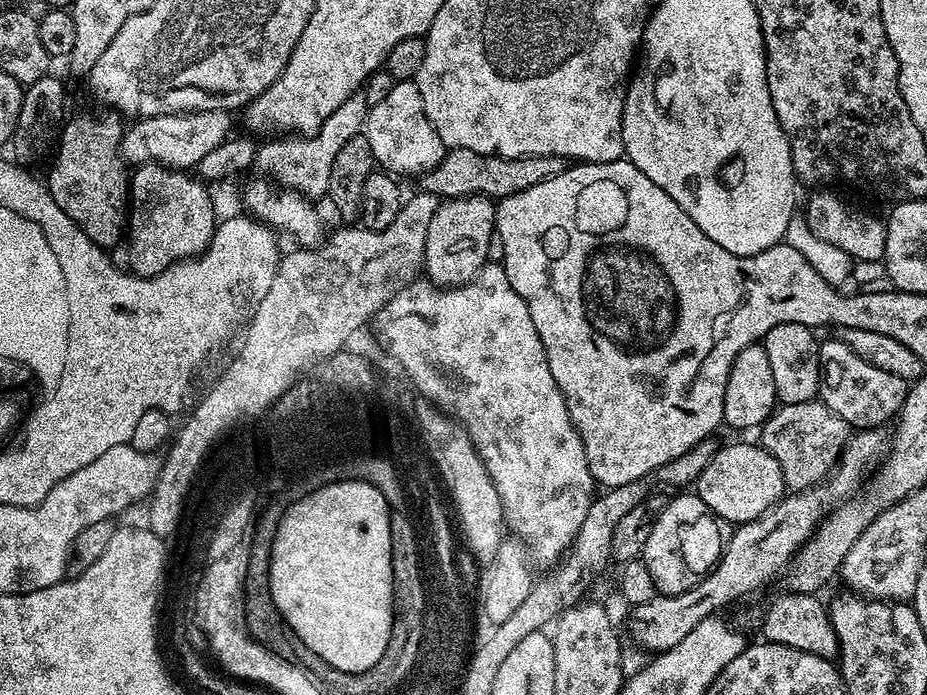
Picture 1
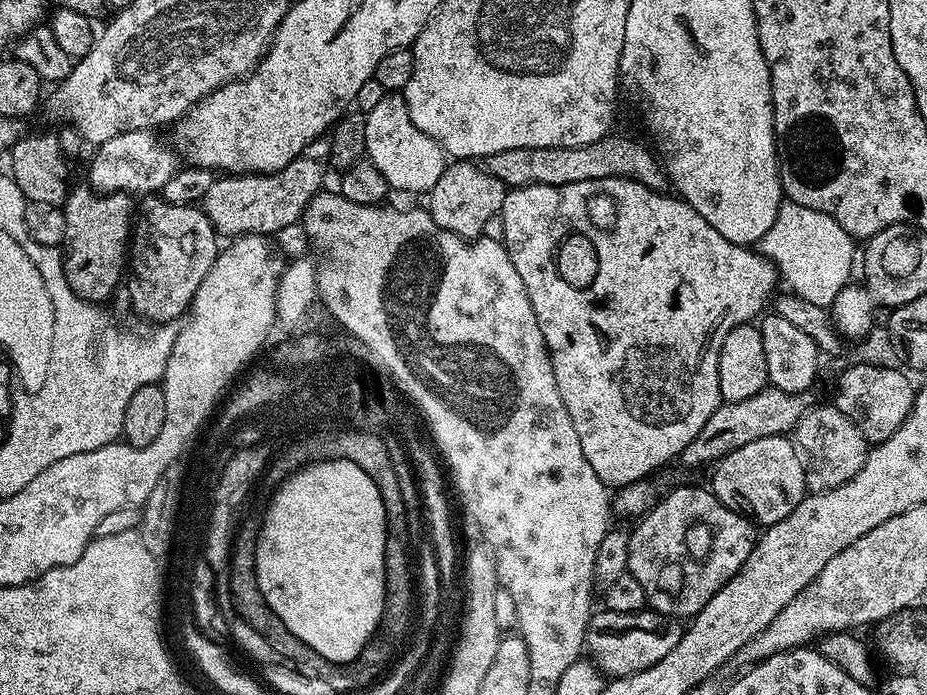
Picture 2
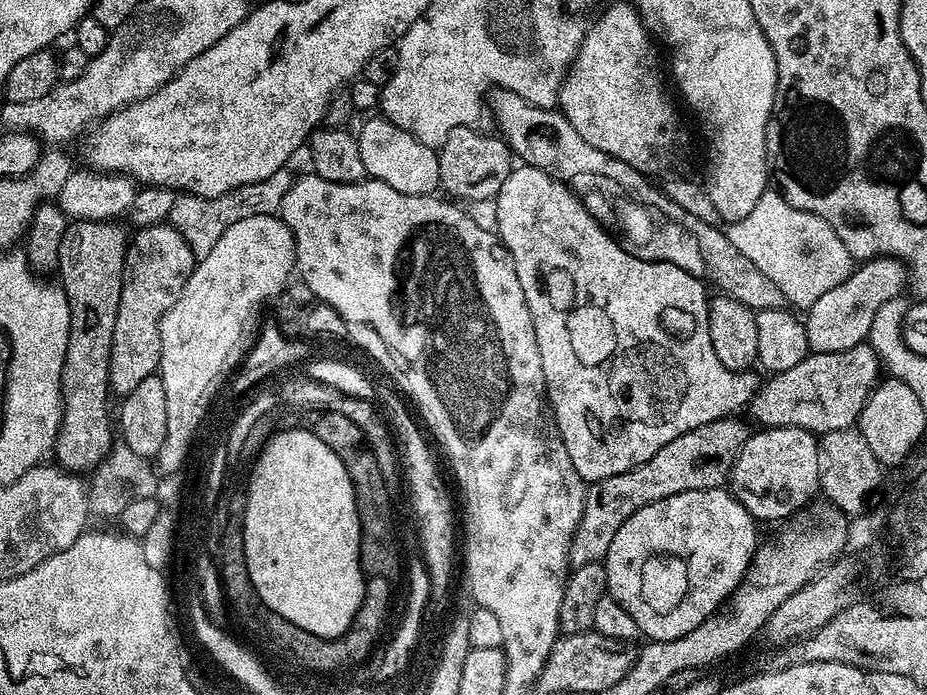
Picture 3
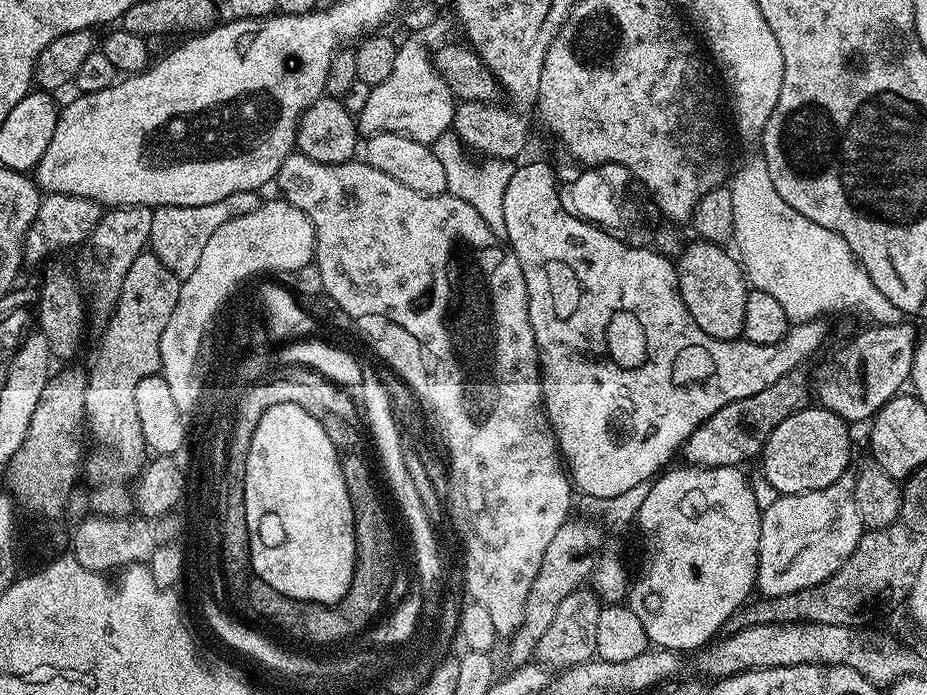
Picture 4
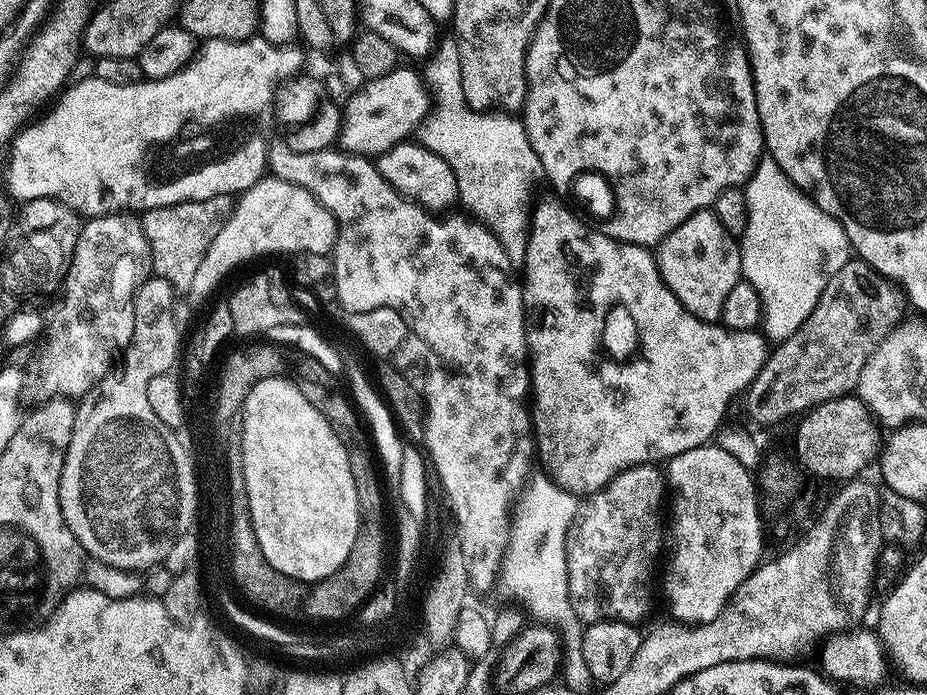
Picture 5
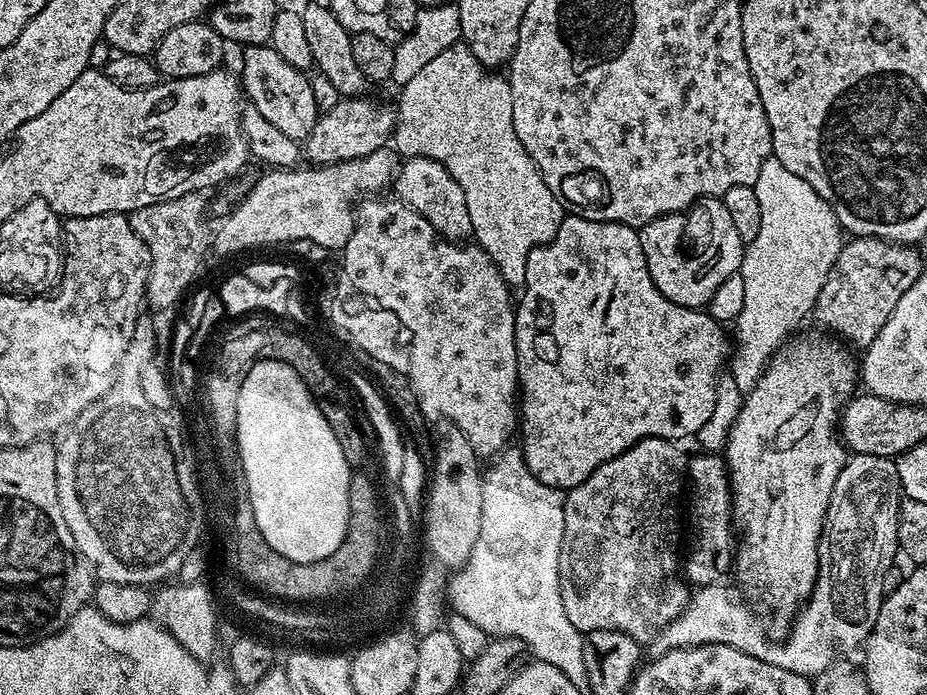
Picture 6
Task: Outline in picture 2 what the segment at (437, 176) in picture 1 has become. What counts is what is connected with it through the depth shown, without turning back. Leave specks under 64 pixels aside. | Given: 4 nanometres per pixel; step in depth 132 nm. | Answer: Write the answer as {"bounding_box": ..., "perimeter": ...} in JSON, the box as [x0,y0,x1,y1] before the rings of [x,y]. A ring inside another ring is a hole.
{"bounding_box":[487,134,669,192],"perimeter":[[[609,134],[590,146],[573,148],[519,148],[502,150],[487,157],[488,172],[494,174],[509,189],[525,188],[531,184],[566,186],[570,182],[586,182],[598,178],[626,178],[638,182],[655,192],[664,192],[669,187],[668,175],[651,147],[643,148],[628,136]]]}

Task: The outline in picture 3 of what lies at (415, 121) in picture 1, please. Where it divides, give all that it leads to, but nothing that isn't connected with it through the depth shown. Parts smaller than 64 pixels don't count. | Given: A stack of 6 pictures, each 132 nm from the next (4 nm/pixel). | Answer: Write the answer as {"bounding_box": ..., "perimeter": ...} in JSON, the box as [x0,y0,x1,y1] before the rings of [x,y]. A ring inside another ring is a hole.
{"bounding_box":[358,114,440,196],"perimeter":[[[376,114],[358,131],[358,150],[362,150],[362,166],[371,179],[386,182],[402,194],[430,196],[440,188],[440,158],[437,149],[426,146],[406,130],[402,130],[383,115]]]}

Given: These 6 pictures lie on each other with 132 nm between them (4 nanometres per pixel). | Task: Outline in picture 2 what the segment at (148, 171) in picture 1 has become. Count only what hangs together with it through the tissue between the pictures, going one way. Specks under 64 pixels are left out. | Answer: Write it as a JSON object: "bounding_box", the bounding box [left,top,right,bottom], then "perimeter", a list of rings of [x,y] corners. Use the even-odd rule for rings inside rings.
{"bounding_box":[126,194,218,325],"perimeter":[[[148,194],[141,200],[144,201],[141,204],[139,201],[130,237],[130,263],[126,268],[128,296],[141,321],[153,325],[176,322],[189,311],[202,278],[214,266],[218,233],[203,207],[171,204],[160,194]]]}

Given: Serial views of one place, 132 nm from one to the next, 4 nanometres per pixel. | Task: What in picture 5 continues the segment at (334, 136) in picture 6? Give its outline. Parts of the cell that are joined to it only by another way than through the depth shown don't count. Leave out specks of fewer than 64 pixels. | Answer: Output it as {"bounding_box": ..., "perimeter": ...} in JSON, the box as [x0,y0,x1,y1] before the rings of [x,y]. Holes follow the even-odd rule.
{"bounding_box":[338,66,430,158],"perimeter":[[[397,66],[382,78],[364,80],[361,88],[343,101],[338,144],[353,156],[375,158],[395,144],[407,141],[408,136],[424,123],[430,107],[430,93],[421,73],[412,68]]]}

